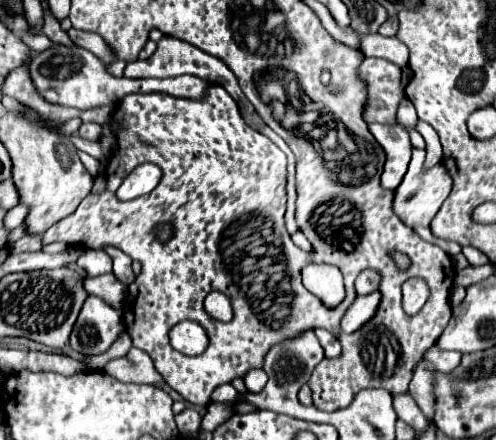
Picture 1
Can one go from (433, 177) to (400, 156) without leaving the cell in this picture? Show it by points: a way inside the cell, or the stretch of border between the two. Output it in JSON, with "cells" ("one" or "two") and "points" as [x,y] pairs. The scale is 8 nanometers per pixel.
{"cells":"two","points":[[395,191],[403,182],[403,177],[408,171],[414,148]]}

